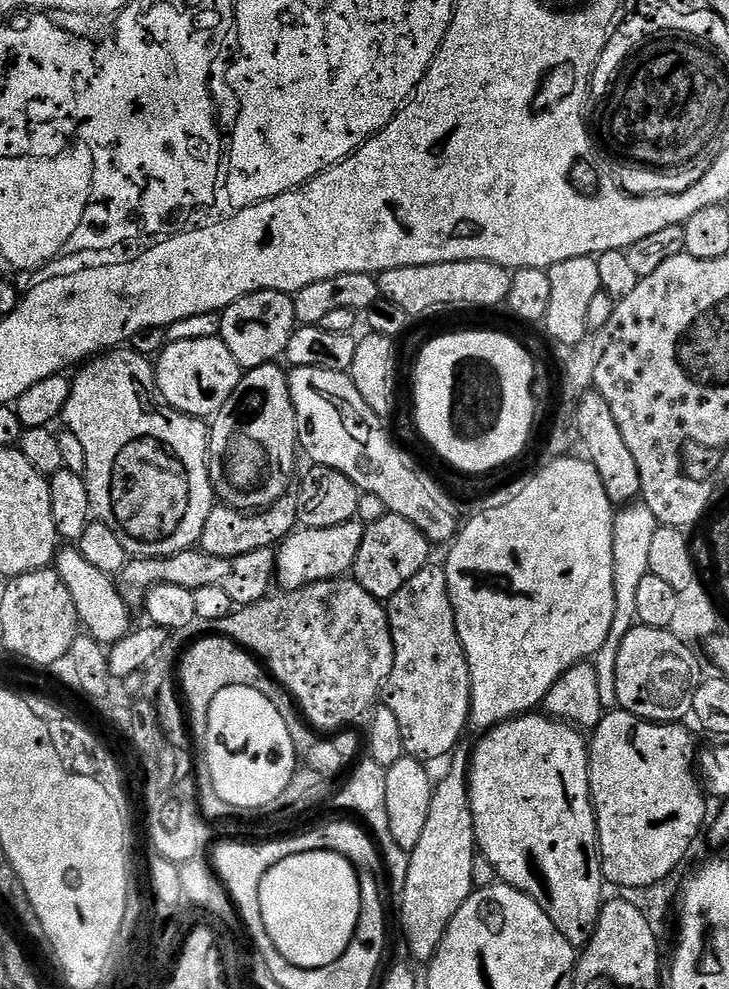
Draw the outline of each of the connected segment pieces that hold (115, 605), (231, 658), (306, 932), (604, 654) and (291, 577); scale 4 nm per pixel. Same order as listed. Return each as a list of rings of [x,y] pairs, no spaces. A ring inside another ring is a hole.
[[[64,546],[57,551],[54,561],[56,572],[66,582],[66,590],[70,590],[70,598],[74,598],[76,613],[83,631],[101,646],[117,644],[130,631],[128,612],[130,605],[120,596],[117,581],[107,576],[102,570],[90,566],[86,558],[75,547]]]
[[[208,634],[205,637],[205,640],[190,645],[188,653],[180,660],[178,688],[182,693],[184,704],[190,700],[214,702],[214,694],[218,694],[218,690],[226,690],[230,686],[250,686],[250,690],[258,690],[258,694],[266,694],[266,698],[270,698],[270,702],[278,706],[278,714],[282,714],[282,719],[286,722],[286,730],[296,728],[296,737],[292,740],[308,740],[308,744],[318,743],[317,733],[306,723],[296,701],[284,687],[276,683],[268,669],[251,652],[247,652],[226,636]]]
[[[307,852],[297,856],[285,856],[282,862],[278,862],[265,874],[260,883],[260,917],[266,926],[266,934],[270,934],[270,942],[274,942],[278,954],[282,954],[282,957],[286,958],[289,963],[300,968],[330,966],[330,962],[342,958],[342,954],[346,950],[346,946],[350,946],[350,938],[354,938],[354,930],[358,926],[360,901],[360,877],[356,868],[342,854],[333,852]]]
[[[633,502],[627,506],[621,507],[616,512],[616,521],[614,522],[614,626],[610,626],[610,638],[606,638],[606,642],[602,646],[602,650],[597,652],[594,657],[594,663],[598,670],[598,691],[602,697],[602,706],[605,710],[612,710],[617,707],[616,687],[614,686],[614,670],[618,660],[618,646],[622,646],[622,638],[626,638],[626,634],[630,629],[637,627],[638,621],[638,602],[636,595],[638,594],[638,585],[642,582],[642,578],[650,575],[648,567],[650,566],[650,545],[656,533],[658,525],[654,514],[650,514],[648,507],[643,502]]]
[[[354,519],[333,528],[304,528],[291,532],[280,541],[276,552],[277,585],[284,590],[301,588],[303,584],[313,584],[323,580],[335,580],[351,573],[354,558],[358,558],[358,546],[362,546],[365,525]]]

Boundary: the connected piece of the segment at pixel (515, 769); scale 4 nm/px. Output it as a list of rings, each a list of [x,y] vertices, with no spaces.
[[[544,714],[514,716],[498,726],[489,728],[487,732],[479,737],[480,741],[477,742],[476,749],[471,749],[468,765],[468,798],[479,855],[487,858],[490,866],[496,871],[497,877],[503,883],[509,884],[511,888],[517,888],[519,892],[530,898],[534,898],[534,902],[538,902],[538,906],[542,906],[542,910],[546,910],[546,918],[550,918],[550,922],[554,922],[554,926],[558,926],[562,938],[570,941],[577,950],[583,949],[594,934],[596,923],[600,917],[602,901],[605,899],[604,888],[606,889],[604,873],[600,871],[600,857],[596,842],[596,811],[592,808],[592,795],[590,794],[590,782],[588,781],[589,741],[585,737],[583,740],[579,735],[583,736],[573,725],[551,719]]]

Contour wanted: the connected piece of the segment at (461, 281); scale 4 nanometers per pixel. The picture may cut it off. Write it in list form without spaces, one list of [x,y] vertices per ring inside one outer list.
[[[467,260],[466,262],[446,262],[430,266],[406,266],[379,273],[380,295],[385,300],[402,306],[409,317],[416,318],[423,312],[435,308],[448,308],[451,304],[461,304],[464,308],[496,308],[507,301],[510,294],[512,272],[494,262]]]

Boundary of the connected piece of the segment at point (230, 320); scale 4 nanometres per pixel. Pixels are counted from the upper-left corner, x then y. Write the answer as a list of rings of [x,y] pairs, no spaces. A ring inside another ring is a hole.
[[[274,290],[248,292],[219,313],[219,317],[220,341],[228,347],[230,354],[234,354],[244,370],[279,361],[298,327],[292,296]]]

